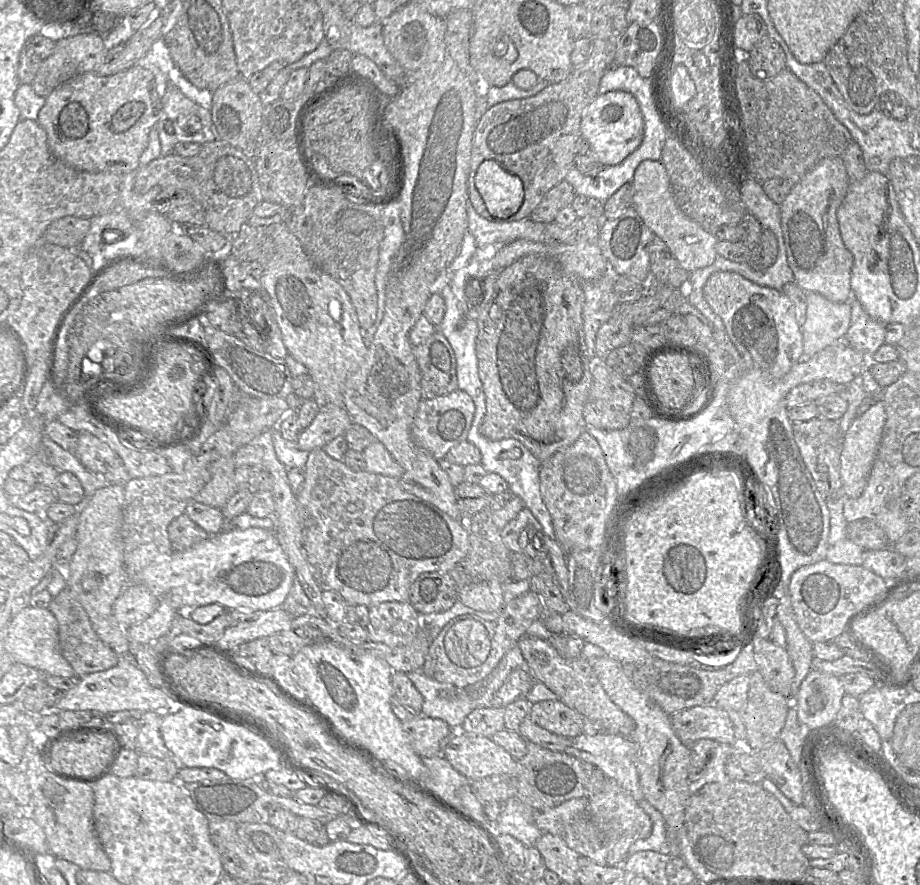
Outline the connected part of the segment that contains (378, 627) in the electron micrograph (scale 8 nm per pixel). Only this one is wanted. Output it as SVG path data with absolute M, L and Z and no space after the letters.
M388 601L369 608L368 640L390 647L410 643L421 628L421 616L408 602Z

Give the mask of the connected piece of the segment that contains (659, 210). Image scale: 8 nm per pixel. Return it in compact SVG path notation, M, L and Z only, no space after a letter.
M642 161L636 168L631 183L633 185L631 206L646 226L665 242L683 269L692 273L715 261L717 238L679 209L673 196L667 170L661 161Z

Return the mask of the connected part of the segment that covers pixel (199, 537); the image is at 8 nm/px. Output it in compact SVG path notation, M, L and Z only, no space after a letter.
M185 513L174 519L167 528L173 552L186 551L208 539L210 535L193 522Z

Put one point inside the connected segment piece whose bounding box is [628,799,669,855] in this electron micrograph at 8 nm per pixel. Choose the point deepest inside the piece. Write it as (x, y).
(657, 841)

